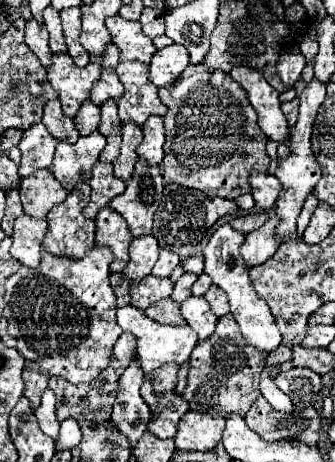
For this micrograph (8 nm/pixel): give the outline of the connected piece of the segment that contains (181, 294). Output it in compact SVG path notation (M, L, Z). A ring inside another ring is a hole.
M184 273L178 281L176 281L176 285L174 285L174 291L172 291L172 295L170 295L170 299L174 299L178 305L190 295L190 287L192 287L192 283L196 281L198 277L196 275L192 275L192 273Z

